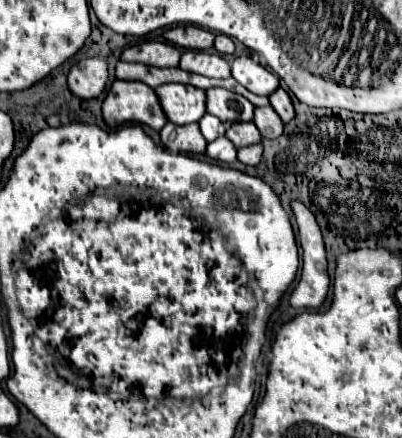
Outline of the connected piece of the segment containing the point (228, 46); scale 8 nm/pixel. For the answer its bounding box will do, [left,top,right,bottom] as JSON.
[215,35,235,55]

